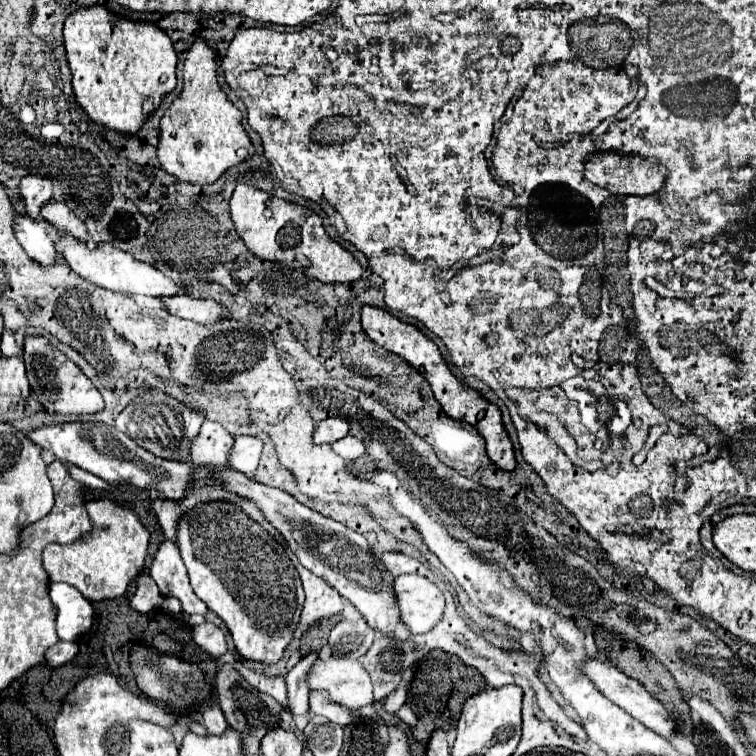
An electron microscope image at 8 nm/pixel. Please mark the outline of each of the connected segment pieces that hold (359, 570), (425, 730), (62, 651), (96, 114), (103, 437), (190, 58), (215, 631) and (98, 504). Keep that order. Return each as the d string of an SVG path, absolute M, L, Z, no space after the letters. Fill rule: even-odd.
M220 470L218 478L228 490L254 500L264 516L274 524L274 528L286 538L302 566L306 566L316 576L322 576L332 588L350 600L366 618L370 628L388 636L394 634L396 626L402 622L398 616L398 600L394 600L394 576L386 570L380 558L374 558L372 552L366 552L366 540L358 536L358 532L314 512L312 508L294 500L288 492L264 486L240 472Z
M442 650L428 652L420 660L418 670L410 682L410 692L412 692L410 706L420 720L412 728L414 738L422 744L428 744L430 734L436 728L442 728L442 730L452 728L458 722L460 708L464 706L466 698L474 696L476 692L480 692L484 688L486 688L486 680L482 680L482 674L476 668L464 666L462 660L458 660L458 656L450 656L448 652L442 652Z
M56 642L52 648L48 648L46 652L46 662L50 666L62 666L66 662L70 662L78 652L78 646L76 642Z
M104 4L82 6L64 22L64 44L68 66L72 70L72 86L76 100L94 122L104 124L106 128L120 130L126 134L138 132L148 116L148 110L158 108L164 94L168 94L176 86L176 50L172 46L170 36L154 22L124 18L122 14L110 10Z
M64 422L64 424L48 424L40 426L32 432L28 432L28 438L36 442L38 446L52 450L56 458L64 464L74 464L78 468L84 468L108 484L114 482L126 482L140 490L154 490L162 498L184 498L188 486L190 486L190 466L182 462L172 462L154 456L152 452L146 452L142 446L134 444L132 438L128 438L124 432L116 430L110 424L102 422Z
M198 38L184 62L184 88L178 96L180 104L172 104L160 120L158 160L168 174L182 182L212 184L220 174L238 164L238 148L252 150L252 142L242 126L242 112L222 92L216 68L214 50L204 38ZM196 142L200 142L200 148L196 148Z
M204 622L200 626L194 626L192 628L192 636L194 636L194 642L202 650L206 650L208 654L212 654L214 658L222 656L228 650L224 632L216 624L212 624L212 622Z
M88 500L86 510L92 520L92 530L74 544L48 544L42 552L44 570L48 572L50 582L66 582L88 600L118 598L142 572L150 534L134 510L124 508L116 500Z

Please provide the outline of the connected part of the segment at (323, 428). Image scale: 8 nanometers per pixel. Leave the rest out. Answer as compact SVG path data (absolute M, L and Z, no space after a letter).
M326 418L314 432L316 444L332 444L350 434L350 422L346 418Z

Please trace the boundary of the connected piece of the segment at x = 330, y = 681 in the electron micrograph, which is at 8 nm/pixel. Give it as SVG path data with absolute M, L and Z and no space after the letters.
M328 658L318 660L308 676L308 684L314 690L328 690L332 700L358 710L374 702L370 674L362 668L358 660L348 658Z

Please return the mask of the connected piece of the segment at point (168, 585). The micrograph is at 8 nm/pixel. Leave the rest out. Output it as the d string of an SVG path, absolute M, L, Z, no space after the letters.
M164 540L160 544L150 566L150 576L158 584L162 596L174 596L180 600L186 614L208 614L208 606L194 594L188 582L186 566L182 564L178 546L172 540Z

